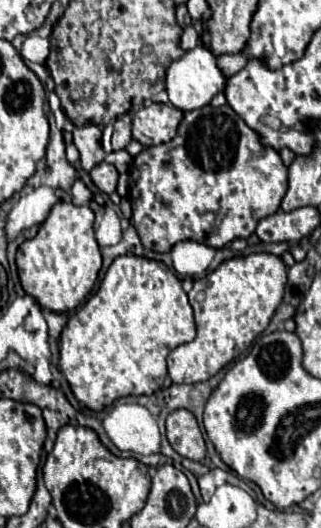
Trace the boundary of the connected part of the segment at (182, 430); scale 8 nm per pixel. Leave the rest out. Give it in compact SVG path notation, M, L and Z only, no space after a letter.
M174 410L166 418L166 436L172 444L172 448L188 458L202 462L206 456L206 444L202 438L202 432L198 428L198 422L192 412L188 410Z

